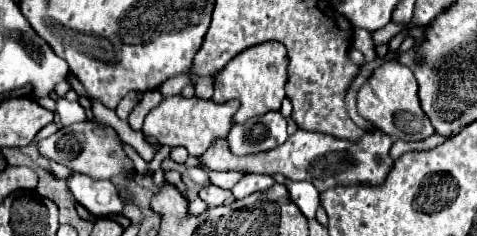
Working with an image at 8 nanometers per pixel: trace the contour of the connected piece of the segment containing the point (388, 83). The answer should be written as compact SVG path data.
M384 61L380 67L374 69L374 73L368 77L368 81L358 93L358 113L378 131L394 139L424 141L426 137L436 133L430 119L420 109L418 85L414 73L408 67L400 65L398 61Z

